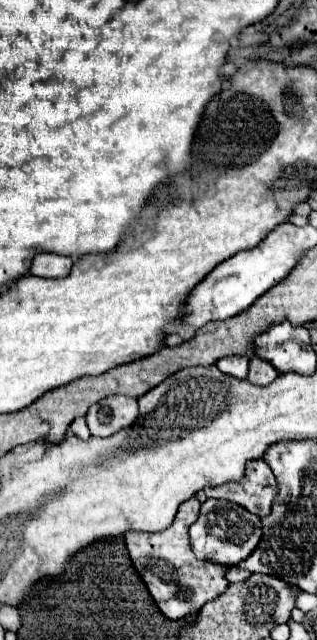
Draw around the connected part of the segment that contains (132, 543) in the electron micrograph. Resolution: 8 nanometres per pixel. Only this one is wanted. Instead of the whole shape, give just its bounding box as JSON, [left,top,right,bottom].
[123,497,229,621]

